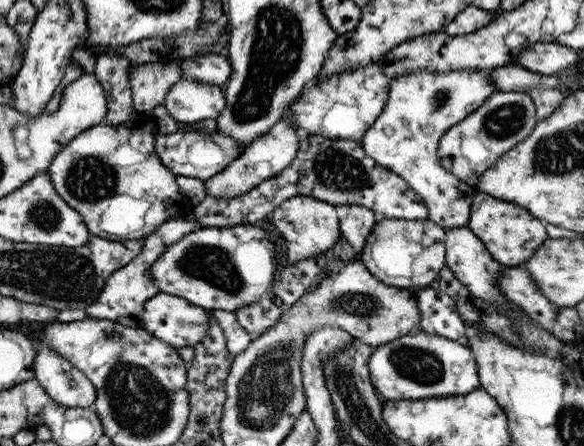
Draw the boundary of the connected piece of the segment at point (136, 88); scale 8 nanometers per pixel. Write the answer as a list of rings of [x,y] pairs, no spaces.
[[[180,62],[135,64],[128,71],[128,84],[132,94],[132,108],[135,113],[148,114],[155,106],[163,103],[167,89],[180,77]]]

